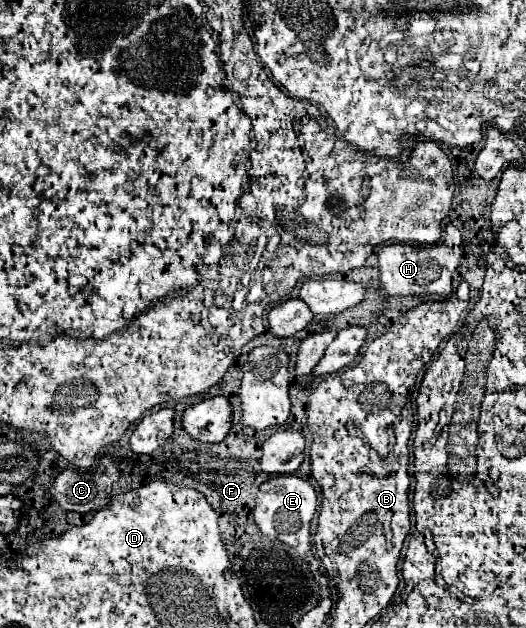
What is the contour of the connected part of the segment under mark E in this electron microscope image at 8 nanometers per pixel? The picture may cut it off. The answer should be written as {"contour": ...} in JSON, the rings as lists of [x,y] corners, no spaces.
{"contour":[[[286,474],[286,476],[272,476],[258,488],[256,506],[252,512],[254,522],[262,536],[288,544],[308,562],[312,560],[318,562],[318,558],[312,552],[312,542],[310,542],[310,522],[316,514],[316,506],[318,506],[318,496],[316,496],[314,486],[300,476]]]}

